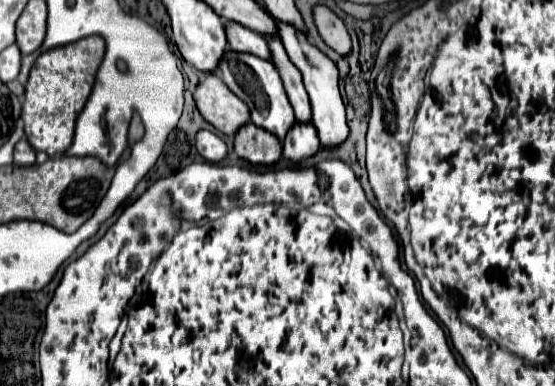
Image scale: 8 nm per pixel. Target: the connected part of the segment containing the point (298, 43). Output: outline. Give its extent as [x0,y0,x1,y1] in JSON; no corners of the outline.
[277,21,349,151]

